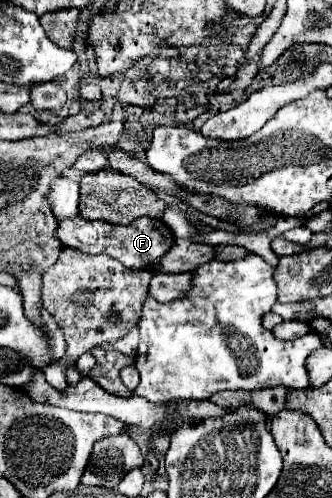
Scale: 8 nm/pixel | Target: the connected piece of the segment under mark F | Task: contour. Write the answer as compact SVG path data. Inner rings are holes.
M77 215L59 221L57 237L65 247L73 247L81 253L93 253L93 255L105 253L121 261L129 269L147 269L149 265L159 263L175 241L171 229L161 219L151 219L151 217L141 217L131 225L113 225L105 221L87 221Z

